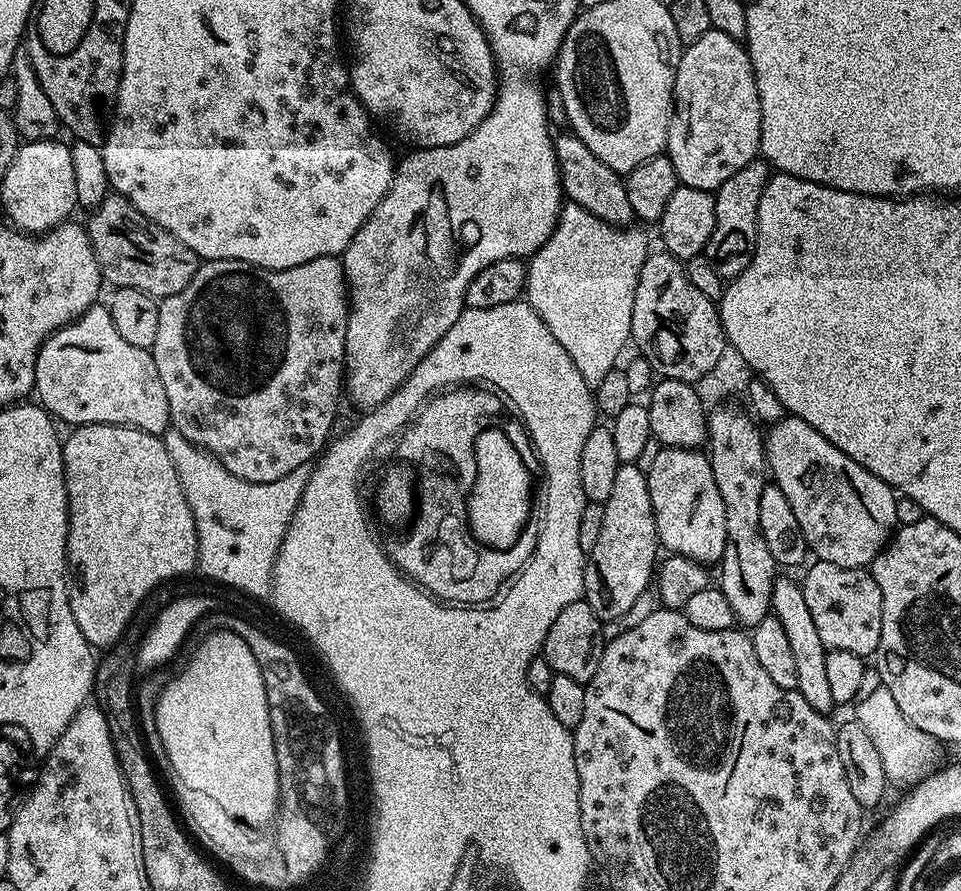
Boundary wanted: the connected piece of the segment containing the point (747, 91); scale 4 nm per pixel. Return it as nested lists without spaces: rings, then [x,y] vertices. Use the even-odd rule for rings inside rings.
[[[712,27],[702,34],[698,42],[687,45],[680,53],[680,61],[676,67],[676,91],[672,106],[672,120],[668,124],[668,147],[666,155],[676,171],[676,179],[698,190],[712,192],[730,178],[730,174],[738,174],[742,166],[757,159],[760,151],[760,99],[756,85],[756,72],[748,57],[748,49],[743,43],[730,34],[720,32]]]

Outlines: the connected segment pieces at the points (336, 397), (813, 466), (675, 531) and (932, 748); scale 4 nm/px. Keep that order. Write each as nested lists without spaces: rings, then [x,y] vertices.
[[[334,256],[314,258],[310,262],[302,262],[302,266],[290,266],[286,270],[259,268],[237,260],[203,261],[192,281],[182,291],[159,301],[158,335],[155,336],[154,346],[150,351],[154,366],[158,366],[158,378],[162,378],[162,386],[166,390],[171,427],[214,458],[218,458],[218,462],[222,462],[222,466],[226,466],[230,474],[246,482],[278,482],[278,478],[286,478],[290,470],[298,470],[298,466],[315,461],[333,435],[331,432],[336,424],[336,411],[340,408],[340,396],[342,400],[342,389],[346,384],[344,347],[349,303],[348,279],[344,277],[344,266]]]
[[[791,414],[767,429],[766,451],[771,479],[782,490],[782,494],[786,494],[790,506],[794,506],[794,515],[798,517],[798,526],[806,538],[811,555],[816,560],[834,562],[834,566],[867,569],[897,527],[898,496],[893,488],[870,474],[870,470],[858,466],[854,458],[842,454],[842,450],[818,434],[814,426]]]
[[[663,447],[646,475],[650,502],[656,515],[657,541],[663,547],[665,544],[669,553],[697,560],[705,566],[715,565],[722,558],[726,546],[726,506],[722,506],[722,494],[718,494],[707,455],[695,448]]]
[[[881,686],[874,690],[874,694],[856,700],[855,708],[855,723],[860,724],[862,730],[866,730],[866,735],[874,742],[878,755],[882,757],[882,767],[886,769],[886,778],[889,782],[893,785],[911,786],[919,784],[925,776],[932,775],[937,767],[936,759],[940,756],[938,741],[930,734],[918,730],[914,722],[907,720],[906,714],[902,714],[902,710],[898,710],[898,705],[894,703],[890,690]]]

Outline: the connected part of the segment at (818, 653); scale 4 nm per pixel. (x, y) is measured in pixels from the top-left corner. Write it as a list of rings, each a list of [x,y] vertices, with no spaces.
[[[777,579],[776,585],[772,588],[772,610],[771,615],[782,622],[783,629],[786,630],[786,639],[790,641],[790,651],[794,654],[794,667],[798,674],[796,691],[810,702],[810,706],[825,714],[831,713],[834,708],[834,698],[830,695],[830,685],[826,675],[826,658],[829,649],[825,648],[822,638],[818,634],[818,629],[814,626],[814,618],[810,614],[810,609],[806,606],[806,594],[799,583],[792,580]]]

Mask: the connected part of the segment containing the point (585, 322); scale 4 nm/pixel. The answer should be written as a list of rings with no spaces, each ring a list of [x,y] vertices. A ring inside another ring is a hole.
[[[568,202],[560,209],[560,216],[556,220],[556,230],[552,237],[548,239],[548,243],[536,251],[535,256],[527,261],[528,287],[526,289],[526,302],[536,311],[538,318],[542,318],[542,322],[546,322],[546,330],[550,330],[550,334],[554,334],[554,338],[558,338],[558,346],[562,346],[562,350],[566,350],[566,354],[570,354],[574,366],[578,366],[578,374],[582,374],[582,378],[586,378],[588,387],[593,390],[598,386],[598,382],[602,382],[602,378],[606,378],[606,374],[610,374],[612,368],[617,367],[619,360],[616,359],[623,354],[624,347],[629,347],[632,335],[632,315],[634,314],[634,290],[638,286],[638,274],[642,270],[648,255],[650,255],[648,240],[636,229],[636,226],[607,224],[602,222],[602,218],[590,214],[590,210]]]

